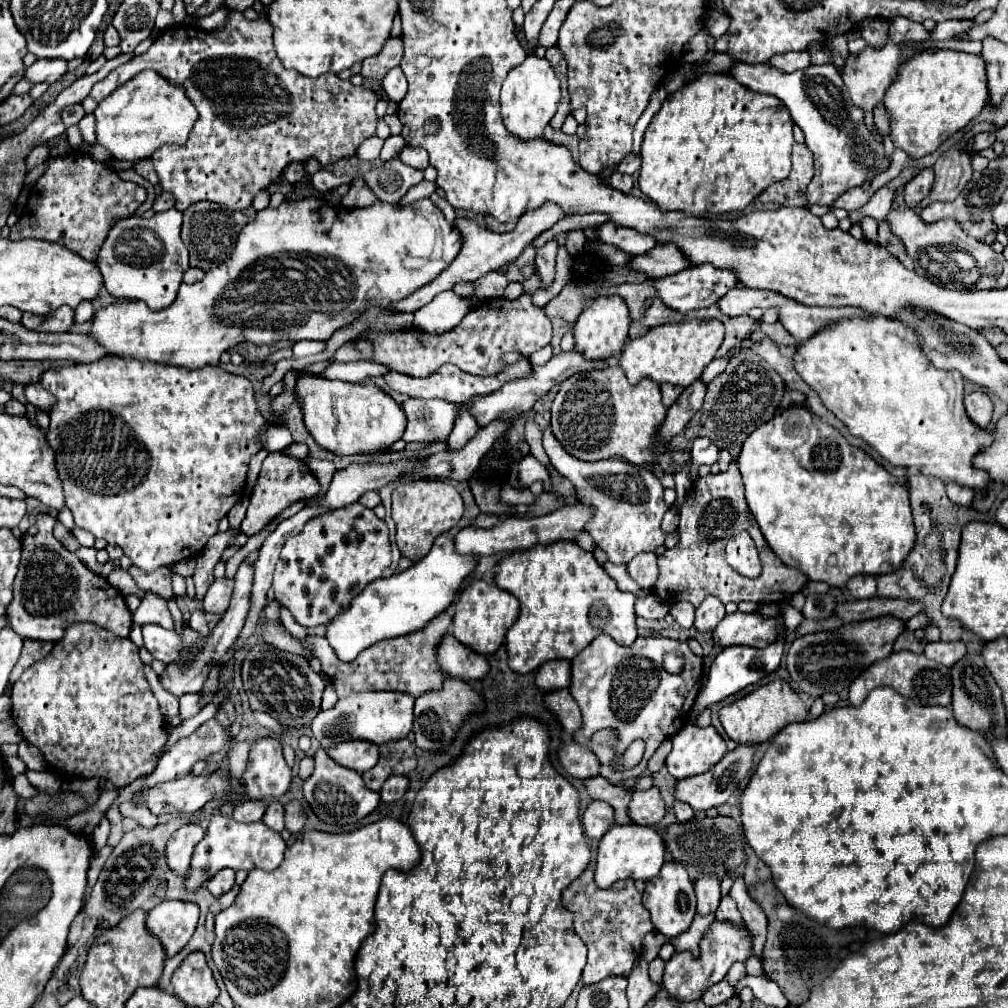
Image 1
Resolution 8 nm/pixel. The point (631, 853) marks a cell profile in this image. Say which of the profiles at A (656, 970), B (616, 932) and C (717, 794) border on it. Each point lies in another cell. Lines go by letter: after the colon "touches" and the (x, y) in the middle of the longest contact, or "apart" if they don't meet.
A: apart
B: touches (609, 886)
C: apart

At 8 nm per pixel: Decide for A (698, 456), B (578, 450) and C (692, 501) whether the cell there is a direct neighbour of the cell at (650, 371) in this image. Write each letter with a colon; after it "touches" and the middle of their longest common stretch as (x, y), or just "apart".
A: apart
B: touches (640, 381)
C: apart

